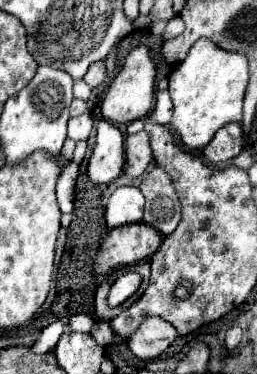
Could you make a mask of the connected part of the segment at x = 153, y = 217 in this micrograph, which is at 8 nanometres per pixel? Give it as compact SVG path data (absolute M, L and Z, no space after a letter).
M154 167L142 181L146 197L144 223L158 229L164 237L180 223L180 201L172 187L172 179L162 167Z

